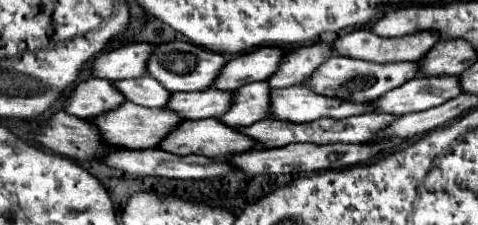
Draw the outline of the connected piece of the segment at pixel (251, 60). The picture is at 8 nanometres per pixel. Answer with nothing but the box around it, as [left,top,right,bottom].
[214,45,286,89]

